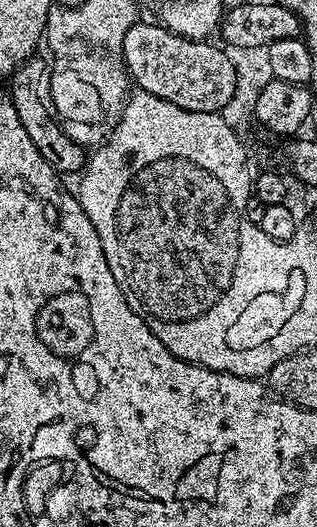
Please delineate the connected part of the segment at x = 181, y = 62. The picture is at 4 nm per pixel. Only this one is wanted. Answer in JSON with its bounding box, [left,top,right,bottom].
[121,21,239,113]

